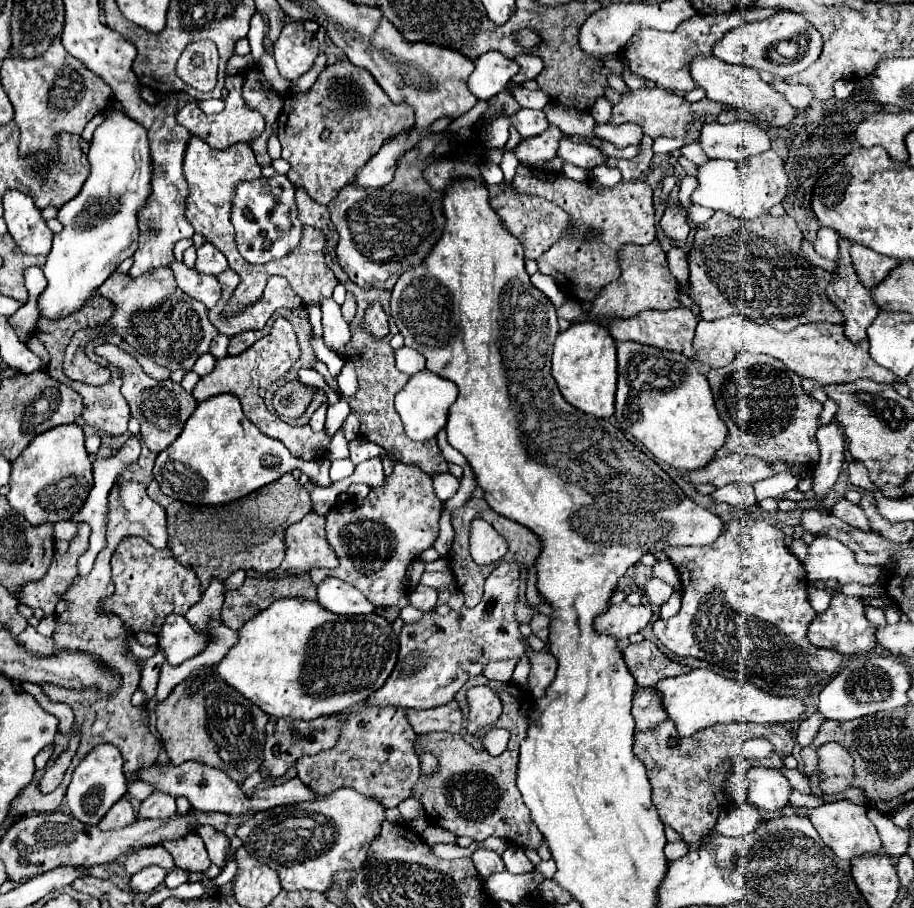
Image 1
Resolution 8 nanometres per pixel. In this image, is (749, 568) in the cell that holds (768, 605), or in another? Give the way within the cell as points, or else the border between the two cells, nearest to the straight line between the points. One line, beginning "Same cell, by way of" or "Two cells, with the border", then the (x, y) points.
Same cell, by way of (765, 587)

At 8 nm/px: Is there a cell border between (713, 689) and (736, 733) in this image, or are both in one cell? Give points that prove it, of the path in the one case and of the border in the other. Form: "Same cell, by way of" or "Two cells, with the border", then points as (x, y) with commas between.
Two cells, with the border (692, 734), (716, 724), (754, 723), (761, 724), (762, 726), (775, 725)

